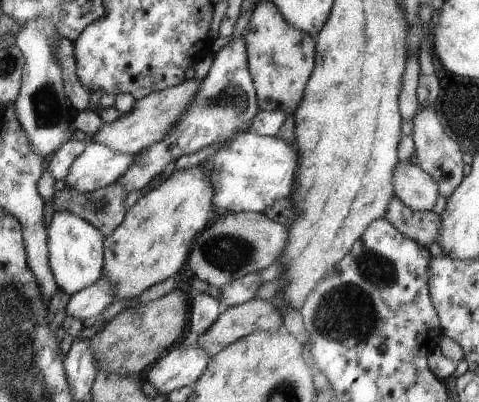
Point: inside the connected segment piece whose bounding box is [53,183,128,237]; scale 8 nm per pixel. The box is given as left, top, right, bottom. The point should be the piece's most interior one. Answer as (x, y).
(104, 208)

